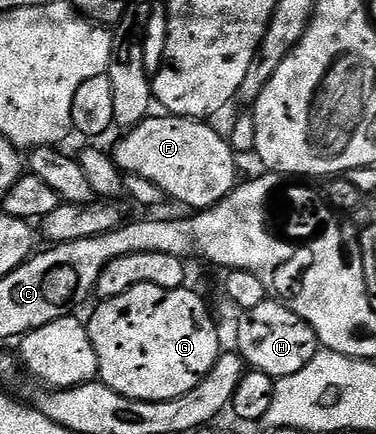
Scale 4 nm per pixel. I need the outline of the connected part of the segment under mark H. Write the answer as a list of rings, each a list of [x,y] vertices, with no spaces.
[[[279,300],[258,304],[258,308],[243,311],[239,317],[235,349],[251,369],[266,372],[266,376],[273,380],[302,372],[302,368],[306,368],[306,364],[310,364],[310,360],[314,360],[314,356],[321,349],[314,328],[310,328],[310,324],[302,320],[302,316],[298,316]]]

